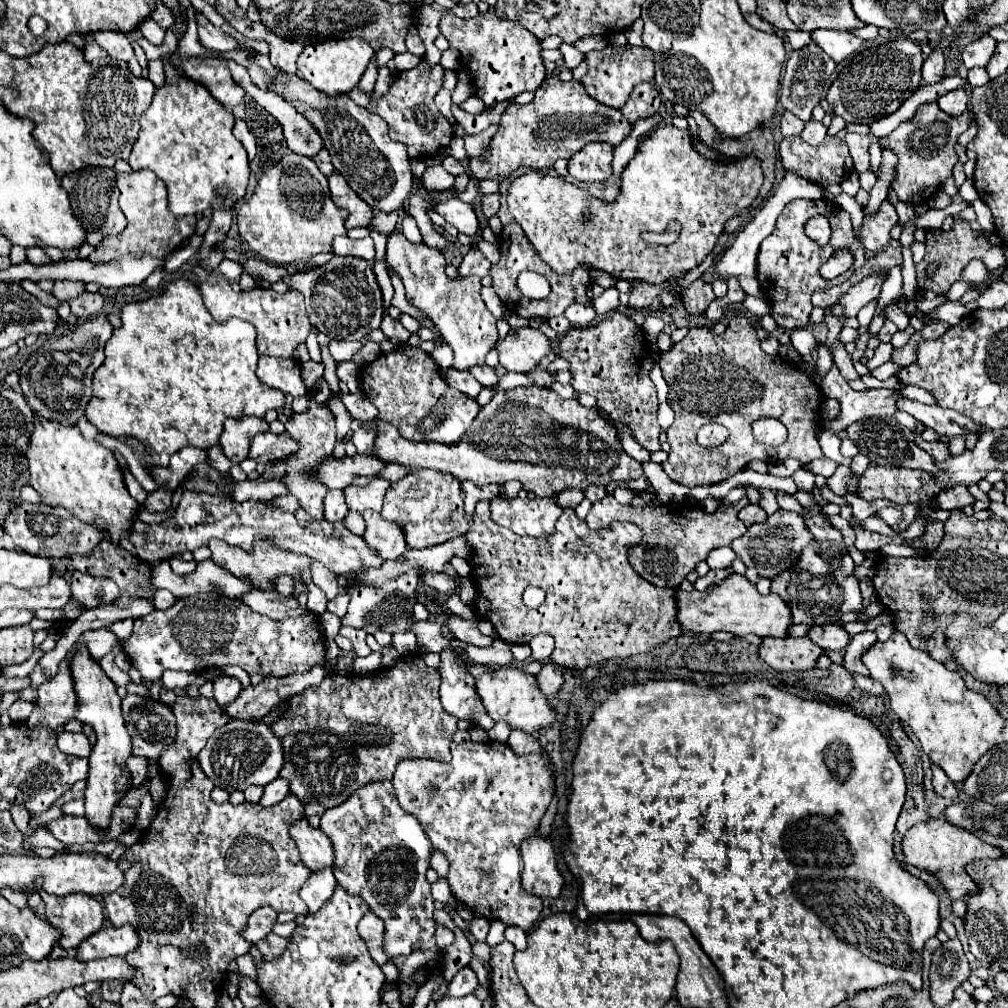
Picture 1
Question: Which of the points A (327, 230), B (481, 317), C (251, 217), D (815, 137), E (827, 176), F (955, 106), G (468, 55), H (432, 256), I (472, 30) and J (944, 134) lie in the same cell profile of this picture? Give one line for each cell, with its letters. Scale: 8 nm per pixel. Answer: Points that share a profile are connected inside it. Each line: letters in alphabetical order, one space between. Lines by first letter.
A C
B H
D
E
F
G I
J

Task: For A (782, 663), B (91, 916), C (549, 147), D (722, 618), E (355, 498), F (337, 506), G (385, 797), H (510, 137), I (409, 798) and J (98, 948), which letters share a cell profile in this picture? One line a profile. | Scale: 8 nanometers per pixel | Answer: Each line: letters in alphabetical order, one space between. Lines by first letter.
A
B
C H
D
E
F
G
I
J

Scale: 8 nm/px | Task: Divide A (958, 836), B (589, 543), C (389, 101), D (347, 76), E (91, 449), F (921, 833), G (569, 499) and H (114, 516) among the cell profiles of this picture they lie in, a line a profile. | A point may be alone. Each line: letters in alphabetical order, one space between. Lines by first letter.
A F
B
C
D
E H
G

